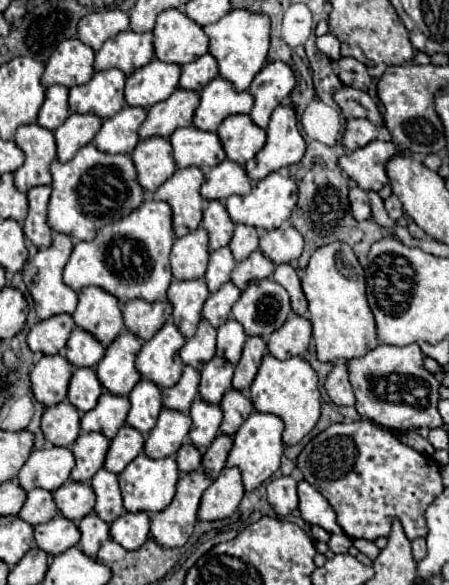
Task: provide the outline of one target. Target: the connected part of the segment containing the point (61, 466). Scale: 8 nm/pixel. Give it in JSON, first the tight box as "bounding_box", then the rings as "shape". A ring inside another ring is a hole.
{"bounding_box":[17,447,75,493],"shape":[[[67,447],[37,449],[29,455],[27,463],[21,467],[17,483],[25,491],[39,487],[53,493],[69,479],[73,463],[75,463],[73,453]]]}

